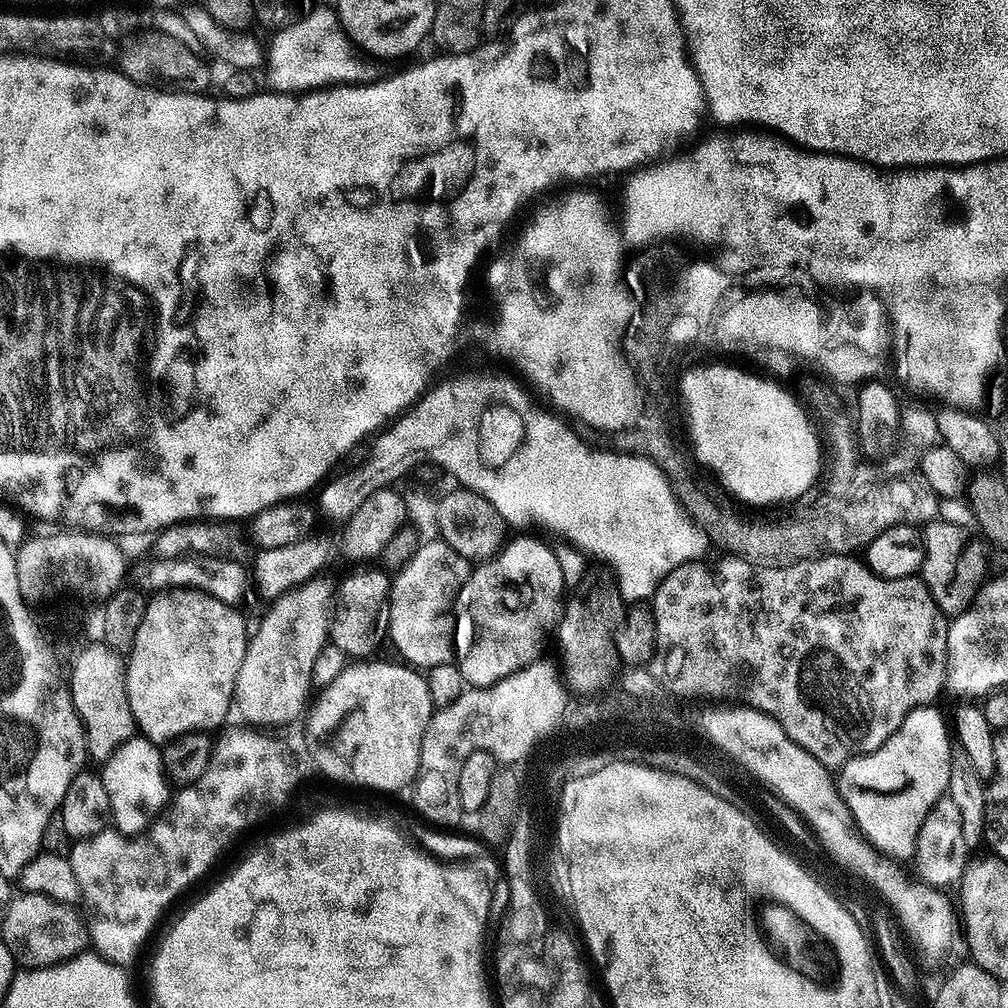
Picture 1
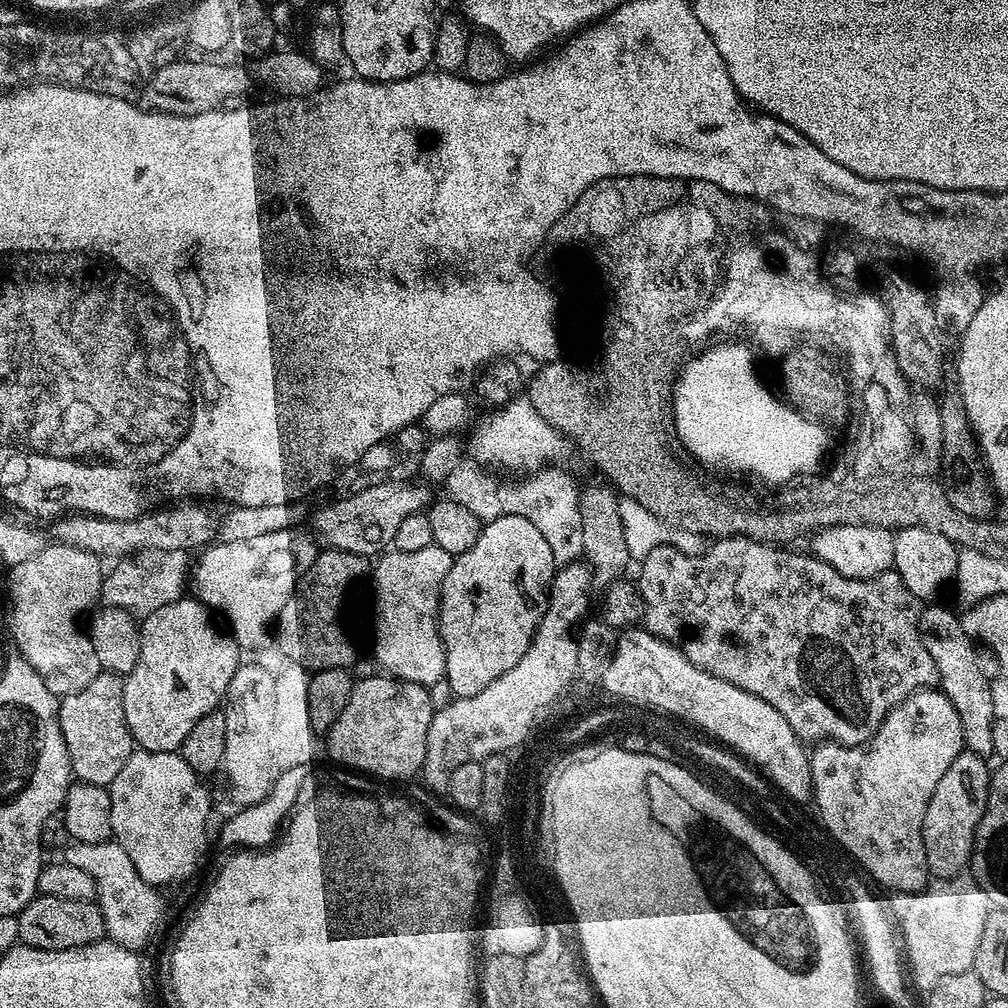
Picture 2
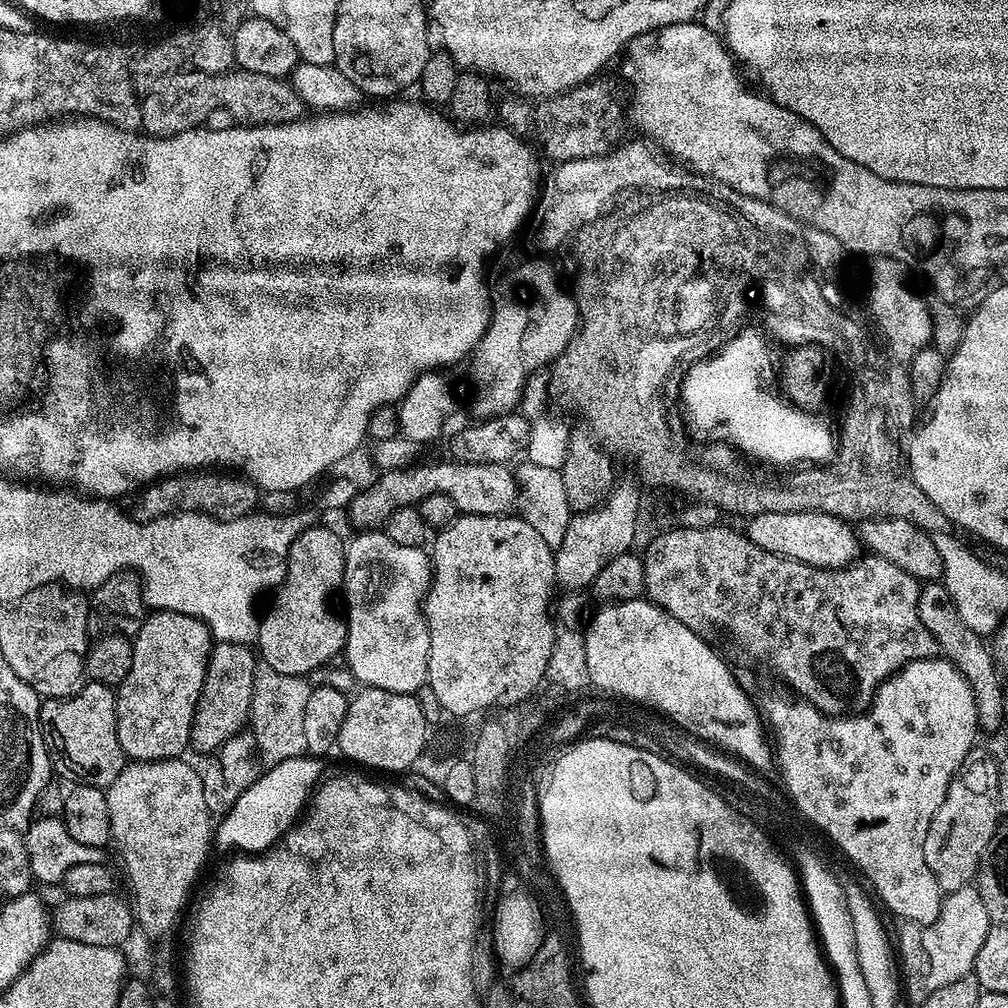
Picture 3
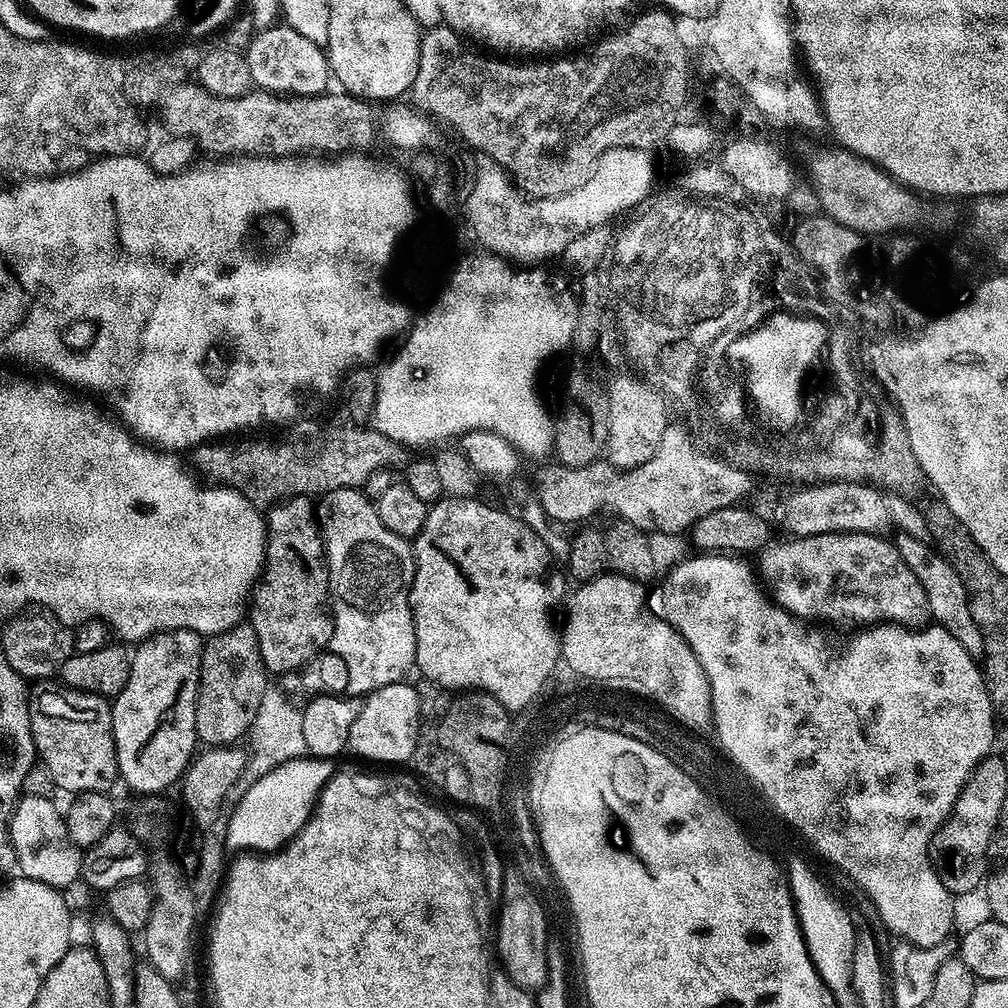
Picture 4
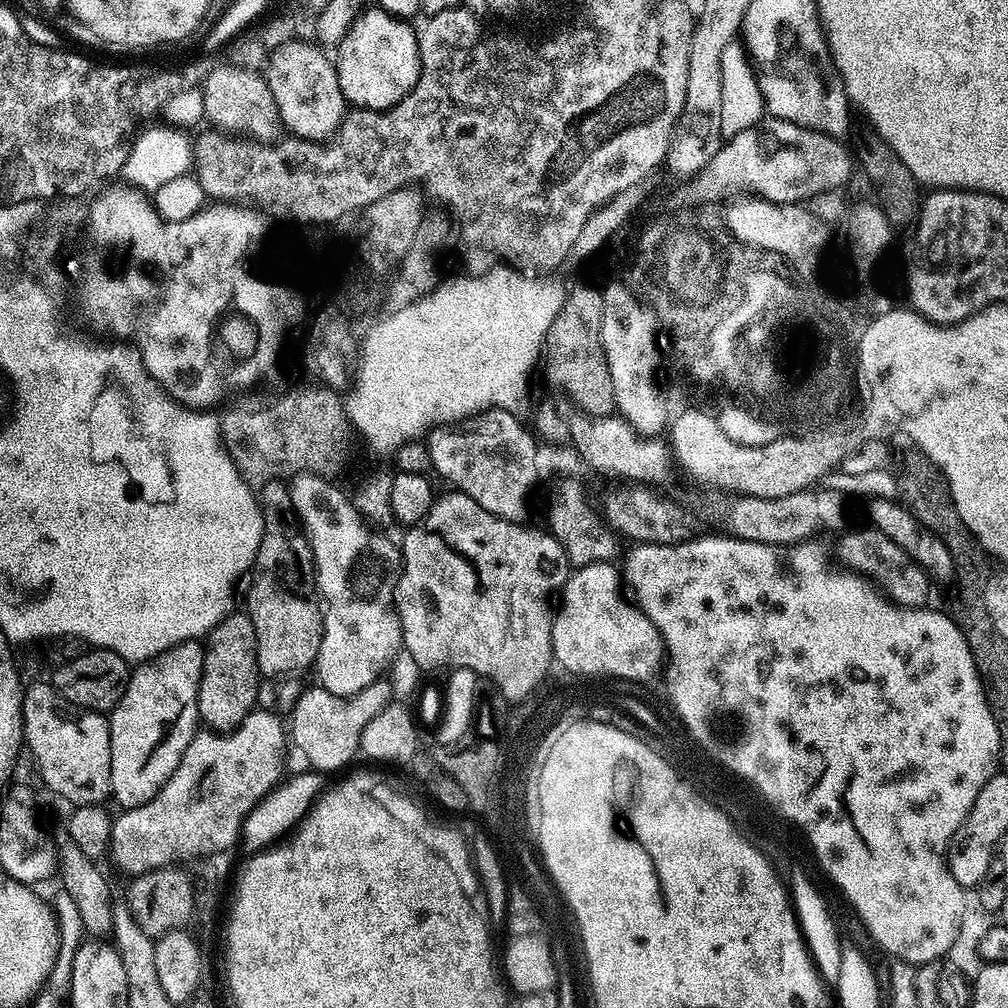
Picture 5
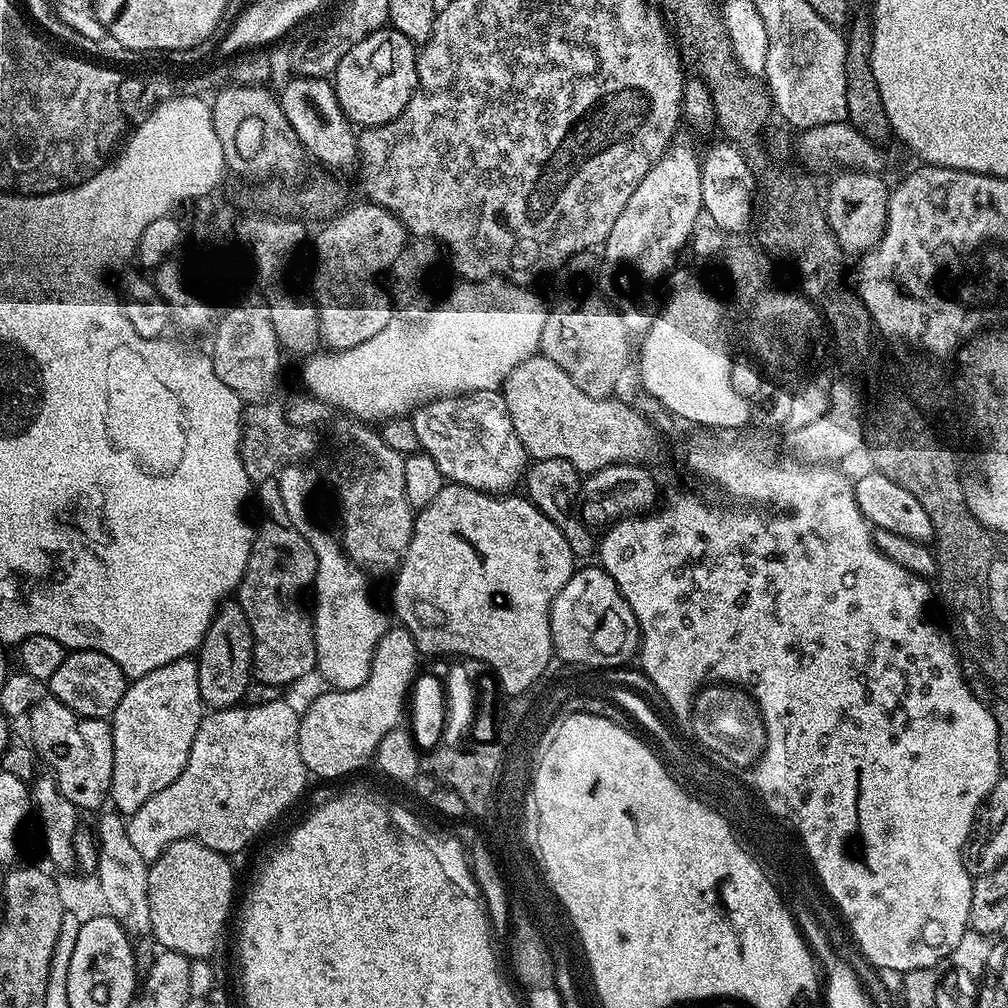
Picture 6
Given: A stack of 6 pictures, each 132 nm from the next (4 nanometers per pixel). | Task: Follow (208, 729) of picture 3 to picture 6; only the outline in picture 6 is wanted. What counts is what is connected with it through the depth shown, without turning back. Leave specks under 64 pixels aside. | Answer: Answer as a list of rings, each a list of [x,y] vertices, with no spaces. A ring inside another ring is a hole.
[[[221,603],[215,618],[206,630],[204,641],[200,643],[196,669],[198,670],[200,698],[209,709],[235,708],[243,701],[254,673],[252,670],[252,631],[240,603]]]

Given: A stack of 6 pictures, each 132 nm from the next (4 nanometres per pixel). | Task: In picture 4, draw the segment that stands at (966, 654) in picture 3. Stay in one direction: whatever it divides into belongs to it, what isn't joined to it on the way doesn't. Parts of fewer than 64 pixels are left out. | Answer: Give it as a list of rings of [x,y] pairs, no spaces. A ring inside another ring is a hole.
[[[897,531],[894,536],[894,543],[898,554],[902,554],[902,562],[914,570],[914,578],[922,582],[922,590],[926,590],[926,602],[928,603],[929,617],[939,627],[945,628],[974,658],[979,657],[984,651],[982,646],[982,630],[978,630],[978,622],[974,622],[974,614],[970,614],[970,602],[968,591],[958,578],[954,566],[943,554],[937,552],[931,543],[920,542],[906,533]]]

